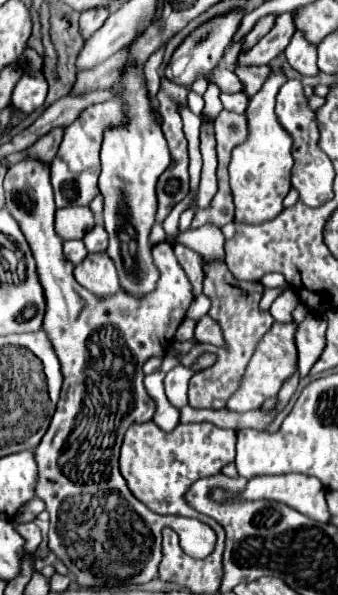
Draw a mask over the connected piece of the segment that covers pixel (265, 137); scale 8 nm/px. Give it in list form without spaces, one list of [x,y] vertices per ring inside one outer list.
[[[272,65],[270,77],[262,85],[262,89],[250,99],[246,117],[250,125],[250,137],[246,143],[236,145],[232,151],[230,161],[230,187],[234,195],[234,221],[244,223],[262,223],[268,219],[274,219],[282,211],[282,201],[288,195],[290,189],[290,175],[294,167],[292,159],[292,147],[294,139],[292,135],[280,125],[276,116],[276,96],[278,89],[284,85],[286,73],[280,65]]]

